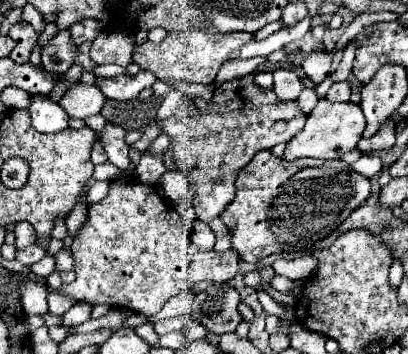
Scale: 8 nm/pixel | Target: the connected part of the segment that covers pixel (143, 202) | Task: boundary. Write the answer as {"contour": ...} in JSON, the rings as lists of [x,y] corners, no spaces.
{"contour":[[[111,181],[109,193],[103,201],[89,205],[87,221],[75,235],[75,241],[71,245],[73,259],[75,259],[75,281],[69,285],[61,285],[57,291],[75,303],[89,303],[89,305],[109,305],[109,307],[121,307],[133,313],[141,313],[147,317],[153,317],[161,311],[165,301],[179,291],[185,291],[193,287],[199,281],[213,281],[213,283],[225,283],[237,275],[237,263],[239,253],[235,249],[217,253],[215,249],[205,251],[191,243],[187,221],[179,215],[177,207],[167,209],[165,201],[159,197],[159,193],[151,185],[143,185],[139,181]]]}

